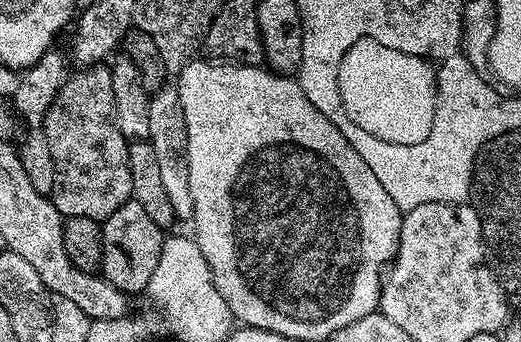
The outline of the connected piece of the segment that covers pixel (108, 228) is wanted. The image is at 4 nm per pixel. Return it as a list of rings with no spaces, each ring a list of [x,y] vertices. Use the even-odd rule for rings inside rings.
[[[130,199],[124,201],[110,217],[101,222],[101,238],[103,239],[103,255],[99,270],[100,276],[110,281],[115,287],[119,287],[119,291],[130,295],[144,294],[148,290],[149,280],[155,272],[155,266],[159,264],[159,255],[166,239],[162,226],[157,225],[155,219],[147,215],[147,211],[143,211],[143,203]]]

